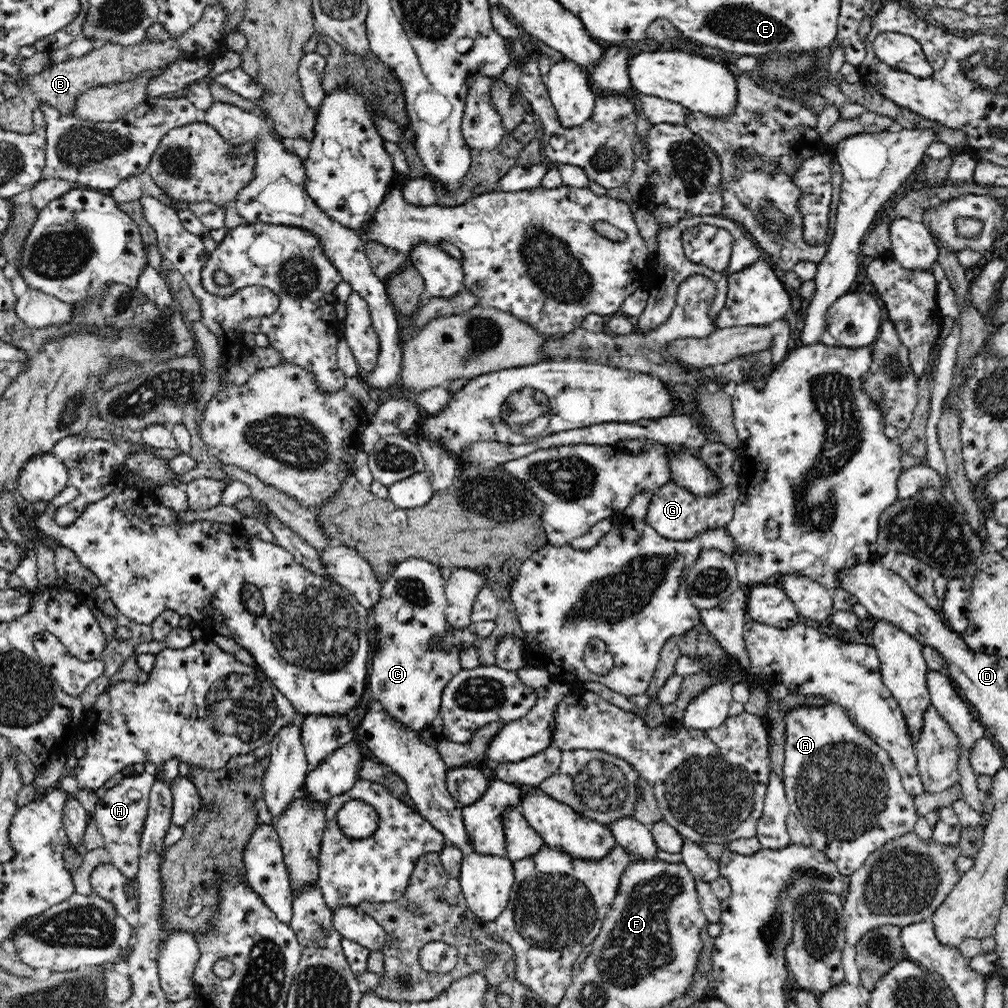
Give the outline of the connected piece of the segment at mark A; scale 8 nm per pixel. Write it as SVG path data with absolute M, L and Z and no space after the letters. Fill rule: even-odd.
M827 703L822 706L812 707L812 705L803 705L796 708L788 709L784 714L785 724L785 742L784 742L784 782L785 795L789 803L791 813L798 816L801 824L808 831L812 838L812 845L827 855L840 871L840 874L850 876L855 870L858 870L867 860L868 856L882 848L886 842L896 840L898 836L906 835L908 831L914 831L915 825L919 820L916 806L914 806L913 796L904 789L901 782L901 775L898 773L896 765L892 762L890 755L874 739L870 738L867 733L858 728L854 721L850 719L846 709L838 703Z

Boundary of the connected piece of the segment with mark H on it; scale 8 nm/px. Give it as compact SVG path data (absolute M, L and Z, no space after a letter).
M146 771L124 777L116 786L105 792L94 812L98 830L104 837L105 848L110 853L111 864L116 866L127 879L134 879L139 869L141 838L154 782L155 776Z

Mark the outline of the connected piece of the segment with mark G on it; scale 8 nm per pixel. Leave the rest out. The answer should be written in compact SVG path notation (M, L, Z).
M723 443L704 444L698 449L698 457L714 471L714 475L721 480L720 490L714 496L696 496L685 488L669 480L660 486L651 496L651 501L646 514L646 522L654 530L668 540L692 540L694 536L726 526L733 517L735 504L739 497L739 475L734 473L732 464L739 458L738 449L732 449Z

